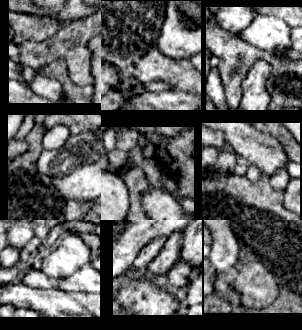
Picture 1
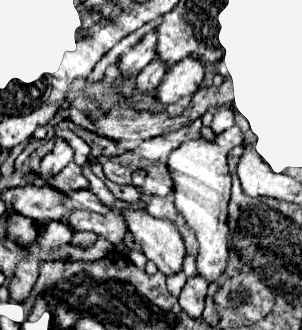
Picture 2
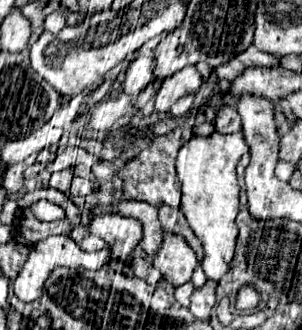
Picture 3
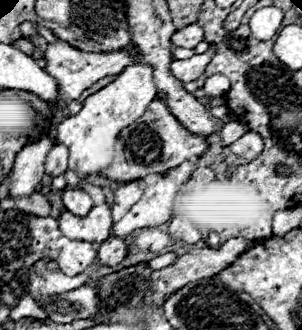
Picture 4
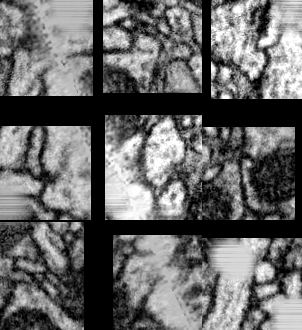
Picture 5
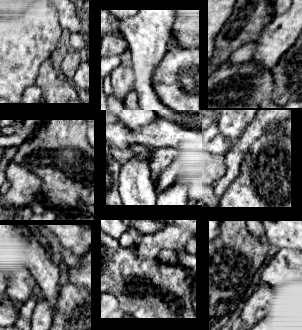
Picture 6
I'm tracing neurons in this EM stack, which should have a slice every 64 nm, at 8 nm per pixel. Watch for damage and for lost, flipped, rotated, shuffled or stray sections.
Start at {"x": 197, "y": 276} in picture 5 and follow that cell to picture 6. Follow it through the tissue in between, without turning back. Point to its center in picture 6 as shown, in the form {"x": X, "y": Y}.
{"x": 256, "y": 227}

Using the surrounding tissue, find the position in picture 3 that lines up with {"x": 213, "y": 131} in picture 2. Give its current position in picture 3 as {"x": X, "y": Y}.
{"x": 219, "y": 133}

